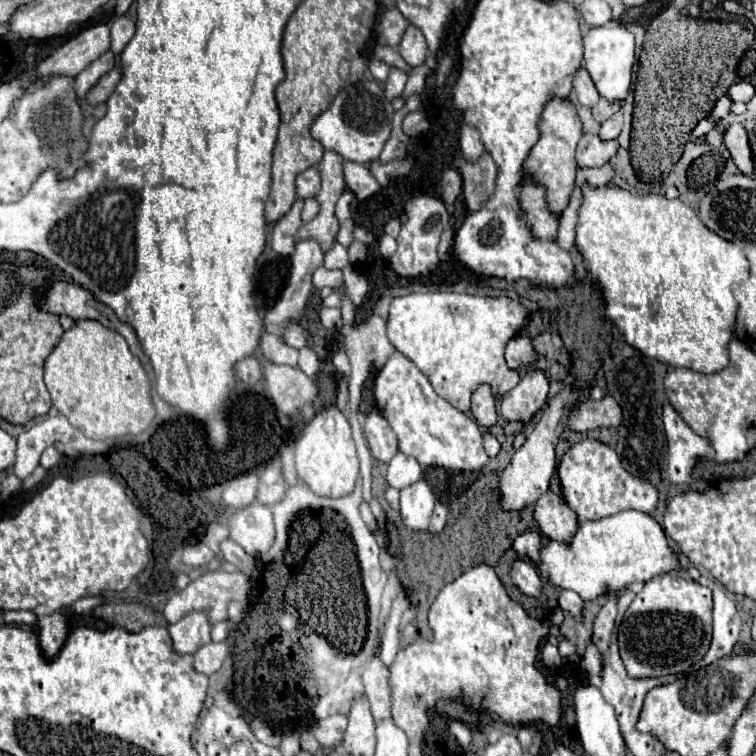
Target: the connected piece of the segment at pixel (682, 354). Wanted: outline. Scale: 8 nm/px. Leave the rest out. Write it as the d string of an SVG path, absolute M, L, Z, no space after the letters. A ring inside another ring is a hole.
M584 185L584 201L582 207L578 211L578 225L576 225L576 247L580 249L580 253L584 255L586 263L588 263L588 271L590 277L596 279L596 283L600 285L600 291L604 293L604 303L606 303L606 317L624 333L624 339L630 347L638 349L640 353L644 353L646 357L658 359L664 365L670 367L686 367L698 373L718 373L722 369L728 367L730 359L728 359L728 345L730 341L736 337L736 313L738 313L738 301L734 297L732 287L736 283L740 283L744 277L748 277L748 259L746 255L730 241L722 239L720 235L716 235L714 231L710 231L700 217L696 215L694 209L690 209L688 205L684 205L680 199L666 199L662 195L636 195L630 193L626 189L620 187L600 187L600 189L592 189L588 185Z

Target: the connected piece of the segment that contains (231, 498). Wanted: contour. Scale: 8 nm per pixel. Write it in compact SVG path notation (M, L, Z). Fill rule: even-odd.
M254 471L244 473L228 483L228 491L224 493L224 505L228 507L246 507L256 501L256 485L258 477Z

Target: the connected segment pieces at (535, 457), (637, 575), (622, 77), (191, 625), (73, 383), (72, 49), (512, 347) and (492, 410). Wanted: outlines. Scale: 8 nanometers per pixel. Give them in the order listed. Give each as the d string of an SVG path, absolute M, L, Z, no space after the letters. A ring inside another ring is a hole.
M566 381L566 387L554 399L550 399L548 407L542 411L542 415L540 415L534 431L528 435L526 443L520 449L516 449L510 465L502 471L502 477L500 477L500 491L502 491L502 507L504 509L510 511L510 509L528 507L550 489L550 477L556 469L554 447L556 447L556 441L562 433L562 419L566 415L566 407L574 405L576 399L578 399L576 389L572 387L570 381Z
M620 511L598 521L584 521L568 543L544 537L534 529L524 529L514 539L512 549L534 563L540 577L552 587L576 591L582 601L594 601L606 593L620 591L634 581L648 581L678 565L662 527L648 513L640 511Z
M620 23L592 27L584 35L584 67L590 73L598 93L608 101L626 99L634 65L634 35Z
M194 611L188 613L178 623L168 625L168 635L172 641L172 647L178 655L192 655L200 645L210 643L210 623L206 613Z
M76 321L72 329L68 329L60 341L60 345L50 353L44 365L44 383L50 391L54 407L86 437L90 439L110 439L110 437L124 437L124 435L140 435L144 433L156 411L150 397L150 379L146 370L152 367L148 357L148 365L143 365L130 353L124 337L120 333L100 325L98 321Z
M104 23L88 27L80 31L76 37L68 39L64 45L60 45L50 57L46 57L38 65L42 79L34 81L34 85L48 81L50 75L54 73L74 77L82 73L100 55L104 55L108 49L110 49L110 27Z
M514 337L506 347L506 363L510 369L528 369L536 363L538 355L534 351L530 337Z
M482 385L472 395L472 415L482 429L490 429L496 425L496 399L490 393L488 385Z

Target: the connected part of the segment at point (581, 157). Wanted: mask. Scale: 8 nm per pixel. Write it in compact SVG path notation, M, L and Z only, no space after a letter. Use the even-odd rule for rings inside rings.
M586 133L582 135L578 147L576 147L576 161L578 167L602 167L618 153L620 143L616 139L604 141L598 135Z

